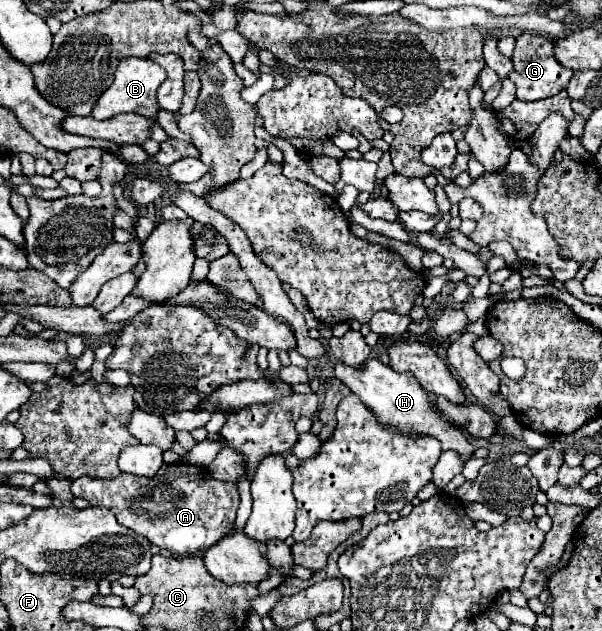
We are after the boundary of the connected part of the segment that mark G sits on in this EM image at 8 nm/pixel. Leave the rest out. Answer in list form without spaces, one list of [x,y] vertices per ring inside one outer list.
[[[528,32],[520,34],[516,38],[516,48],[514,48],[514,54],[510,60],[514,64],[514,70],[508,74],[508,80],[512,80],[516,86],[516,98],[524,100],[524,102],[544,100],[544,98],[558,94],[560,90],[564,90],[568,86],[568,80],[574,74],[572,70],[568,70],[566,66],[560,66],[560,62],[556,62],[554,40],[548,40],[540,34],[528,34]]]

